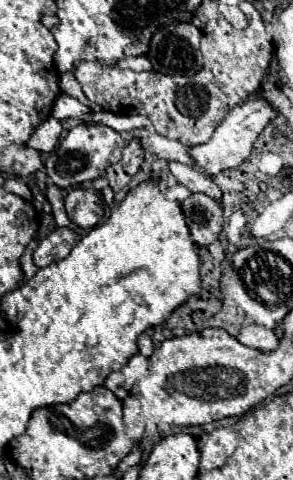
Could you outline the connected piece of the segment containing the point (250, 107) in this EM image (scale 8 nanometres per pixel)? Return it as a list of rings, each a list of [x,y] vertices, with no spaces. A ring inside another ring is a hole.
[[[253,93],[249,95],[247,101],[235,105],[227,117],[223,119],[223,123],[215,129],[213,137],[209,143],[205,145],[197,145],[191,147],[191,157],[195,159],[195,167],[205,173],[205,175],[217,175],[223,169],[231,169],[237,167],[241,161],[245,161],[251,155],[253,143],[257,141],[259,133],[271,123],[271,119],[277,117],[277,109],[271,107],[271,103],[267,99],[261,97],[261,93]]]

